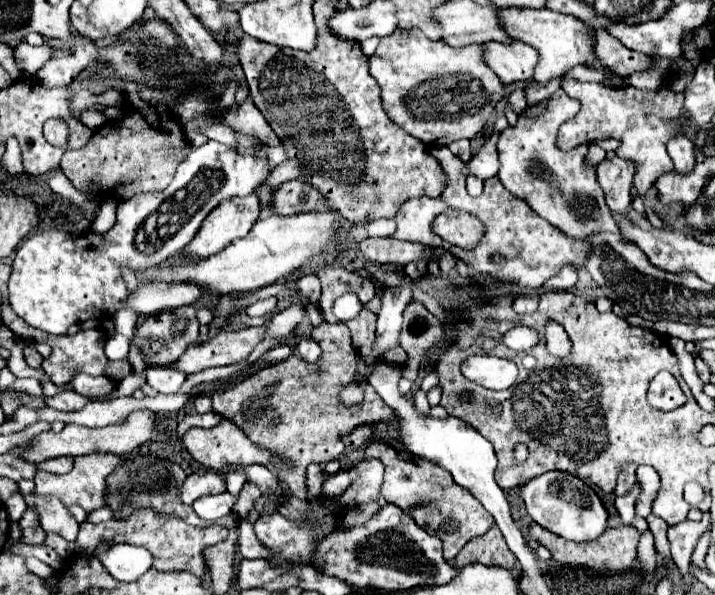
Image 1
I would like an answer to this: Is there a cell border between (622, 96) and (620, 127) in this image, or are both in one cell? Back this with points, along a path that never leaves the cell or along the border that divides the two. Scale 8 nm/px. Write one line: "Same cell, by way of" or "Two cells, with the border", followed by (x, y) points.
Same cell, by way of (618, 110)

